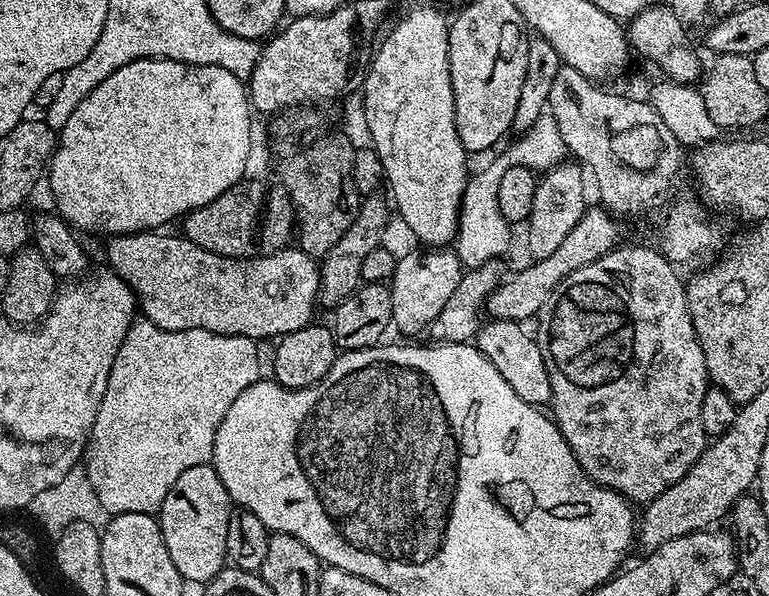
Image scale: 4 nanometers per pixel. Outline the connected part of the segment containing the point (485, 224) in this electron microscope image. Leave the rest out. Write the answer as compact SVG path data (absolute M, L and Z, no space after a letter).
M546 112L534 122L530 130L521 133L516 140L512 147L490 161L482 170L471 173L467 186L464 187L454 251L465 267L476 268L478 265L499 259L510 246L512 228L508 221L502 218L497 200L499 183L505 171L512 166L520 165L535 172L545 172L563 163L568 154L557 123Z

